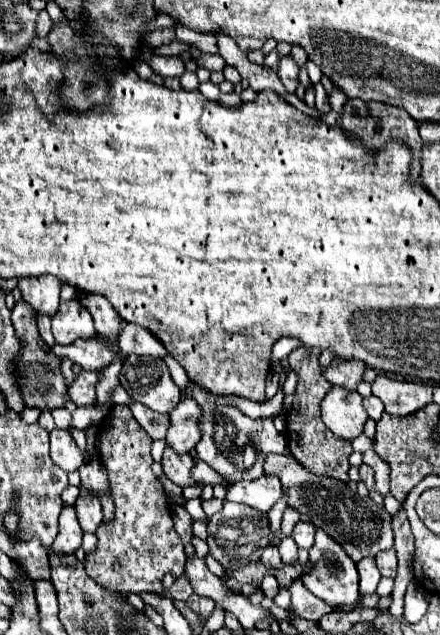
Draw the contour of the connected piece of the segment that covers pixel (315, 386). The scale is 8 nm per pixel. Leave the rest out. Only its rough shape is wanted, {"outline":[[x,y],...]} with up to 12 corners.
{"outline":[[298,347],[286,413],[290,453],[308,471],[348,483],[350,441],[320,419],[330,391],[318,357]]}

